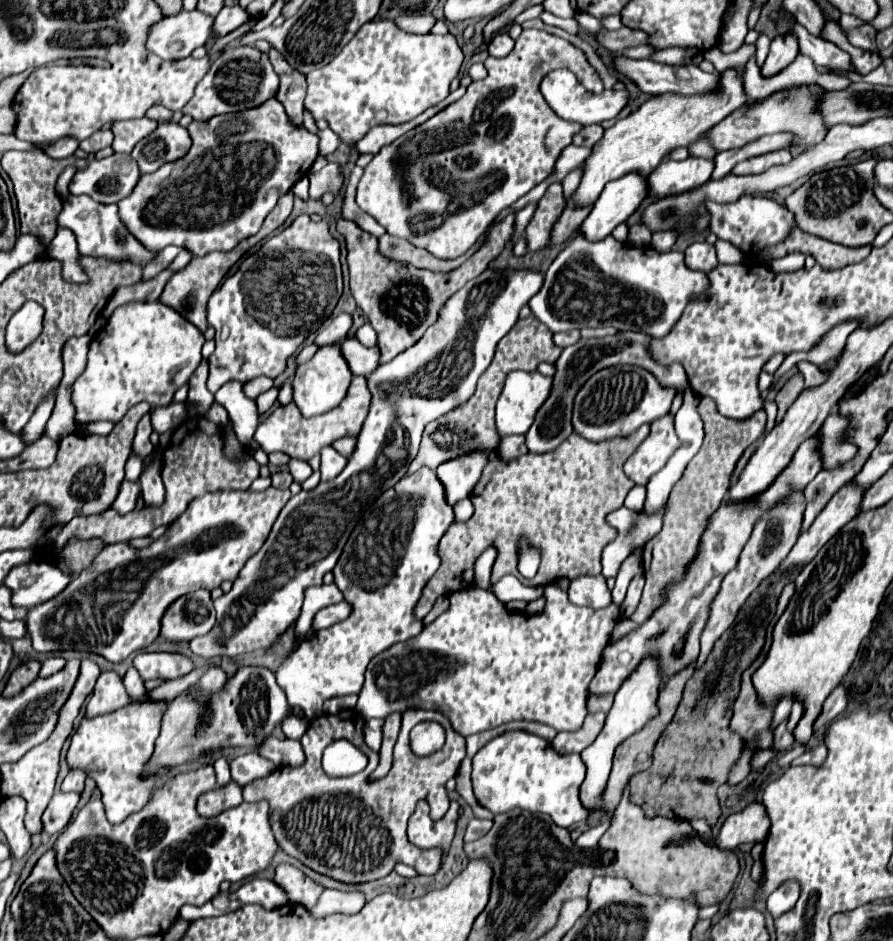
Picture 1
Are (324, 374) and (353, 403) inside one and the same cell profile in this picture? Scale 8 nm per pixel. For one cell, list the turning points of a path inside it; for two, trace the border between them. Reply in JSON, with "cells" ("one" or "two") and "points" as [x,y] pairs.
{"cells":"two","points":[[293,401],[297,403],[300,412],[306,418],[326,414],[326,412],[333,410],[338,404],[342,403],[353,380],[353,375]]}

